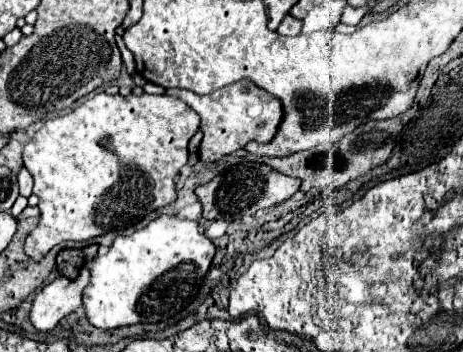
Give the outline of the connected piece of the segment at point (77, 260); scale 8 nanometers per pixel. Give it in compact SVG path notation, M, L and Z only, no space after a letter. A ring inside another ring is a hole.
M67 248L67 250L61 250L57 256L57 270L71 280L75 280L79 276L79 270L83 268L83 264L85 264L83 250L69 250Z

